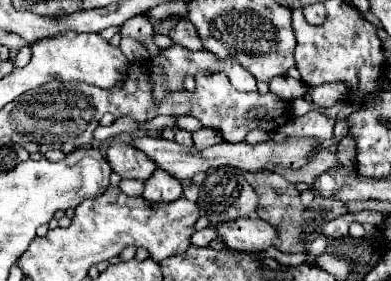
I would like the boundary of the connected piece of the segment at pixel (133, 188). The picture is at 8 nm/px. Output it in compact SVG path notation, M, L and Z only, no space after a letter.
M121 180L119 188L123 188L127 192L127 196L139 196L143 192L143 182L141 180Z

